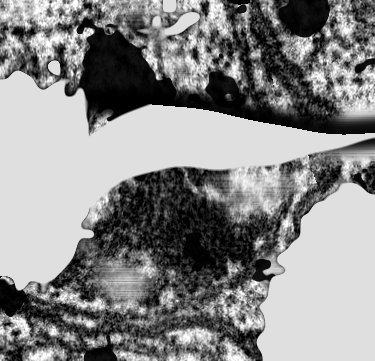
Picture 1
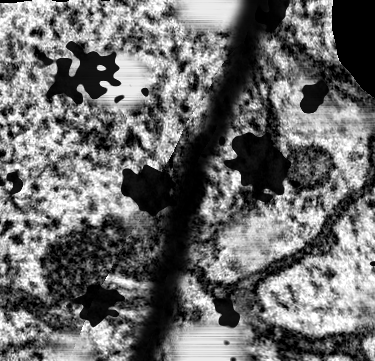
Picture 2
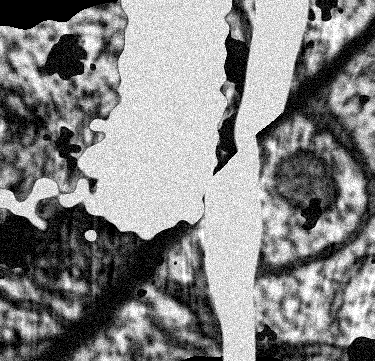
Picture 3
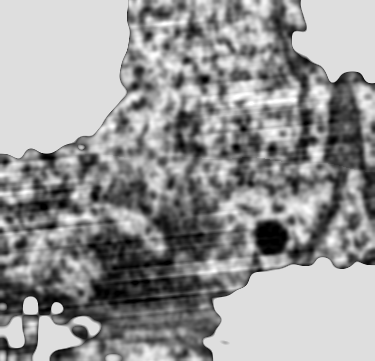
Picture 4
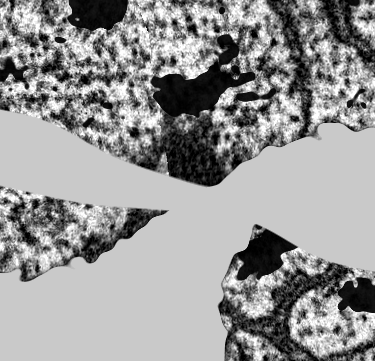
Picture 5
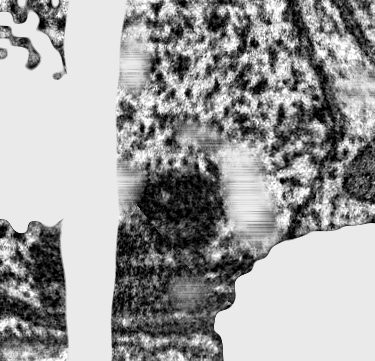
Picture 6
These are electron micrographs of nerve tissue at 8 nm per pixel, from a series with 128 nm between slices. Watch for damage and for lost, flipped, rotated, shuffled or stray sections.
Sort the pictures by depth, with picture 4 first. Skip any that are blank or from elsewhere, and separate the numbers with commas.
4, 6, 5, 2, 1, 3

